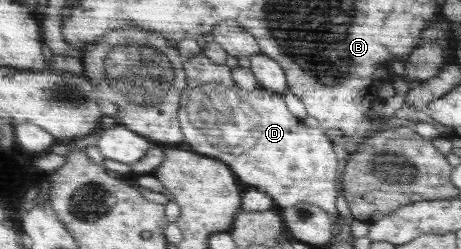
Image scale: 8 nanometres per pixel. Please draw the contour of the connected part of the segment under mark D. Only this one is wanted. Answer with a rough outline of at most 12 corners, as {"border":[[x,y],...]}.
{"border":[[184,60],[179,123],[281,208],[333,225],[337,155],[280,93]]}

